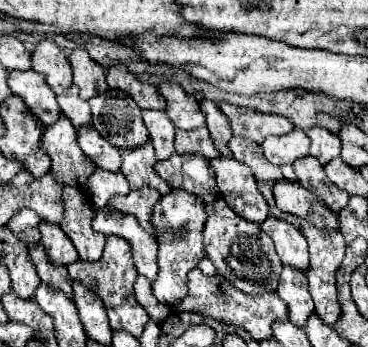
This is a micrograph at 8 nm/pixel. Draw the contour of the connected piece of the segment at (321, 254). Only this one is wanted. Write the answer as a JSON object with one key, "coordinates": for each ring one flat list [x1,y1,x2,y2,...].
{"coordinates":[[302,225,302,233,304,233,304,237,306,237,308,245,310,245,310,269,308,269,306,277,308,277,308,283,310,283,312,299,316,303,316,315,328,327,336,327,336,323,340,321,342,309,340,309,340,303,338,303,338,297,336,297,336,279,334,279,334,273,336,273,338,263,342,263,346,243,344,243,344,239,342,239,340,233,316,231,316,227,312,227,312,225]]}

